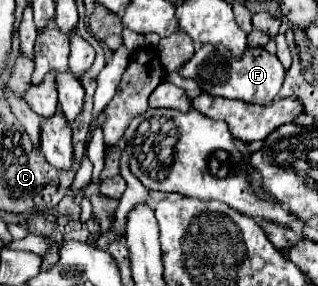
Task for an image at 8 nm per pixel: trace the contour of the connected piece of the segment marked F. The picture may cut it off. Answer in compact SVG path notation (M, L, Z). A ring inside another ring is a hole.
M198 44L192 58L178 70L178 74L182 78L196 80L200 90L212 96L236 98L236 100L244 100L250 104L270 104L276 100L282 88L286 70L274 54L270 54L268 50L260 46L246 48L246 54L242 54L242 58L234 58L234 54L230 54L230 50L222 50L222 46L214 50L214 46Z

